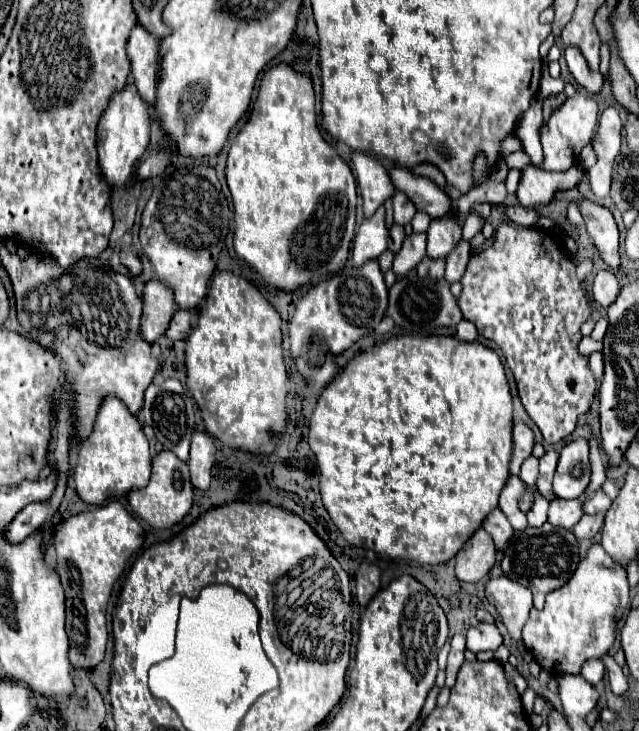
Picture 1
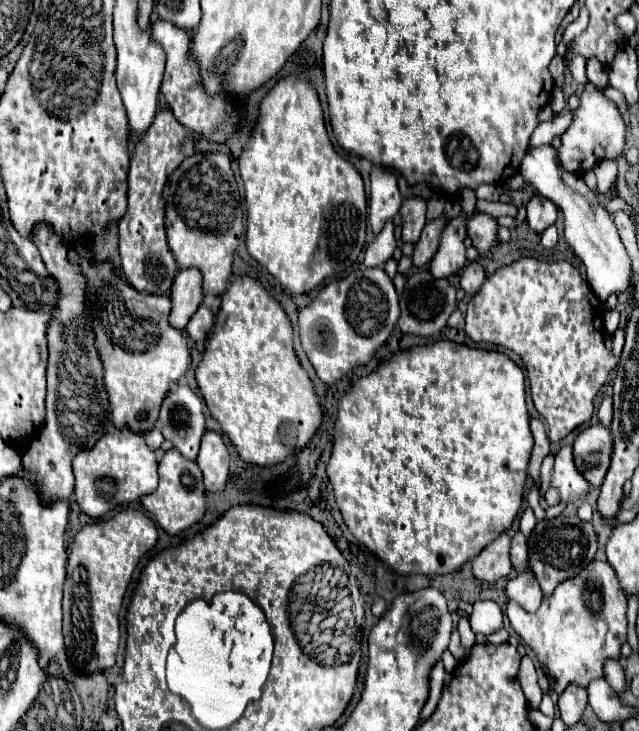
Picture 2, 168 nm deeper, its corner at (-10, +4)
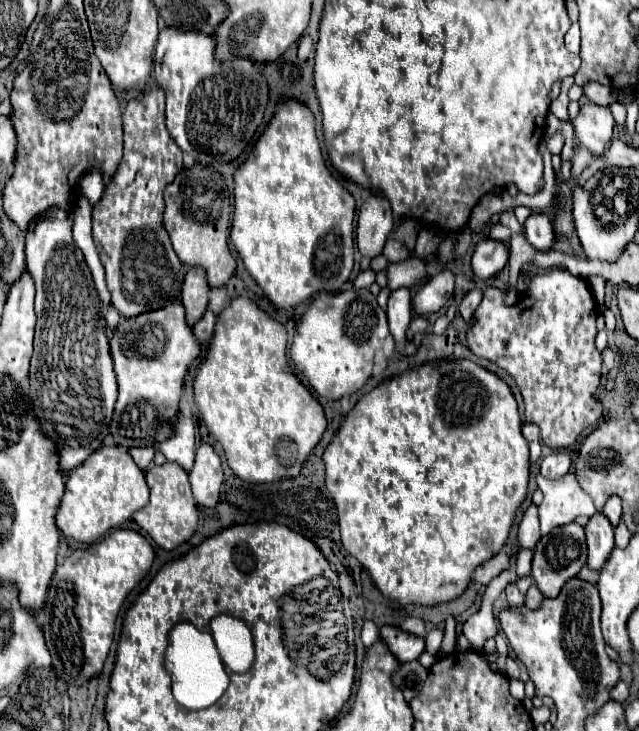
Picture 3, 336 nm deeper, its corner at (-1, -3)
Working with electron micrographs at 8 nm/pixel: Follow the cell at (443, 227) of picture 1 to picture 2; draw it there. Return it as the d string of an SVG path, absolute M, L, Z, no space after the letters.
M456 217L448 223L448 227L442 233L442 241L438 247L438 253L430 261L430 273L436 279L448 279L458 275L466 265L466 247L464 247L464 235L466 235L466 223L464 217Z

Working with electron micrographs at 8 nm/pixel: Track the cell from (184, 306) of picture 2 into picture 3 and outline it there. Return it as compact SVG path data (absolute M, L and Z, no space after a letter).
M191 268L185 274L183 288L181 288L181 304L185 308L185 320L189 326L193 326L207 308L207 278L203 274L203 268Z

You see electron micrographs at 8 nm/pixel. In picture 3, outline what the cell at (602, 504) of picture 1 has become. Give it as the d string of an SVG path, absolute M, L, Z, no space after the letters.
M553 452L553 454L547 454L543 460L541 460L541 474L543 478L549 478L549 480L557 480L561 476L565 476L569 472L569 466L571 466L571 458L567 452Z

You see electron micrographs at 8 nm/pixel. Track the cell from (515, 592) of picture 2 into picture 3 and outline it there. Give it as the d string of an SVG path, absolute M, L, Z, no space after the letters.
M531 584L531 588L525 594L525 608L539 608L541 600L543 600L543 594L539 592L539 588L535 584Z

